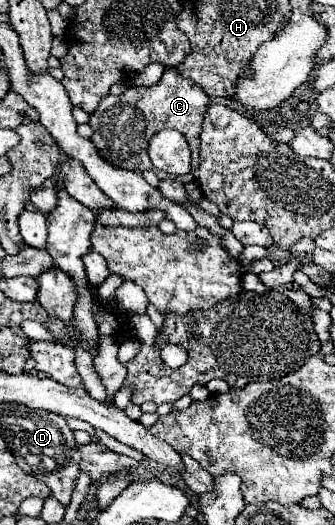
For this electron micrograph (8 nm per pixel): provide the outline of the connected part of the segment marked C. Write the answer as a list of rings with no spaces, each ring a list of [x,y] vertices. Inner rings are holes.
[[[166,69],[162,79],[152,87],[128,87],[118,97],[114,95],[104,97],[88,121],[88,125],[94,129],[90,141],[96,145],[98,153],[114,167],[140,171],[140,173],[146,170],[155,172],[154,165],[148,159],[150,137],[170,127],[180,131],[190,143],[192,169],[196,169],[200,163],[200,125],[208,103],[210,97],[206,95],[206,91],[196,87],[190,79],[184,79],[178,71]]]

